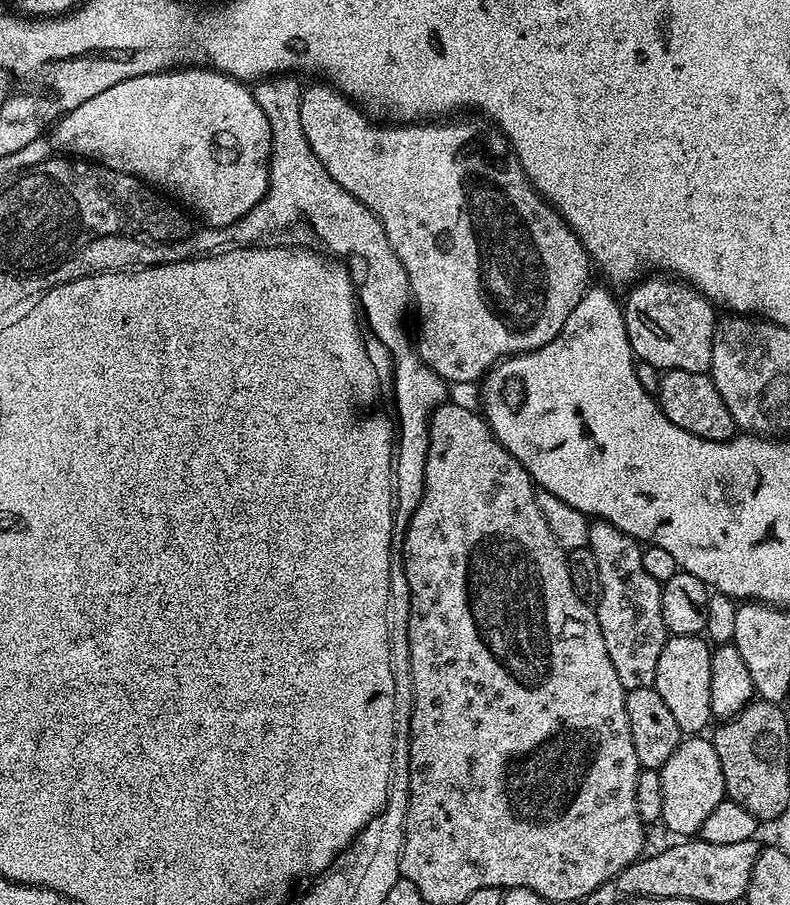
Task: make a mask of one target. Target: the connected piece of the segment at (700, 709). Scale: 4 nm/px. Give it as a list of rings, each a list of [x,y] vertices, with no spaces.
[[[669,635],[662,646],[662,654],[658,654],[658,666],[656,667],[656,692],[666,702],[666,707],[670,709],[670,715],[674,722],[678,722],[681,733],[700,734],[705,730],[708,720],[713,719],[710,710],[710,658],[712,648],[707,639],[700,636],[673,636]]]

